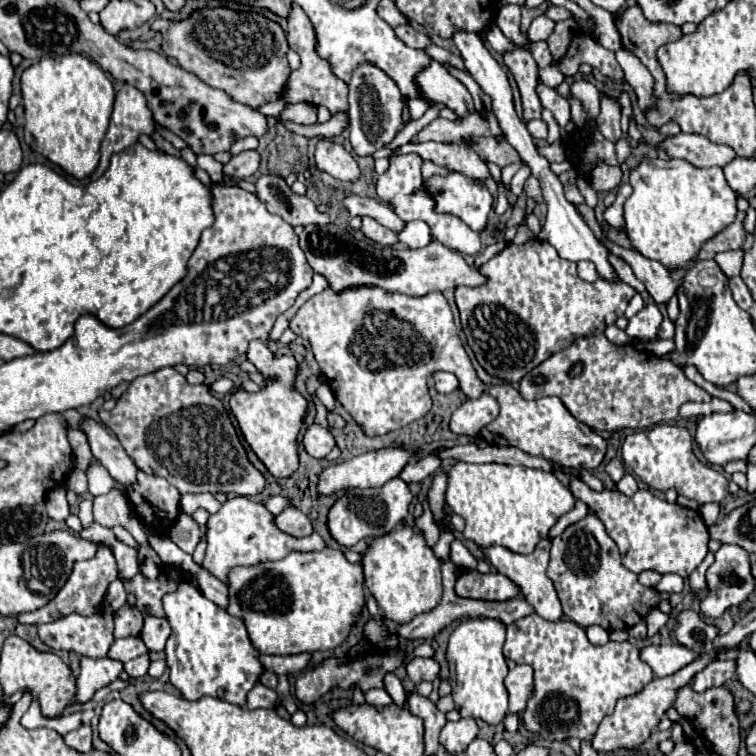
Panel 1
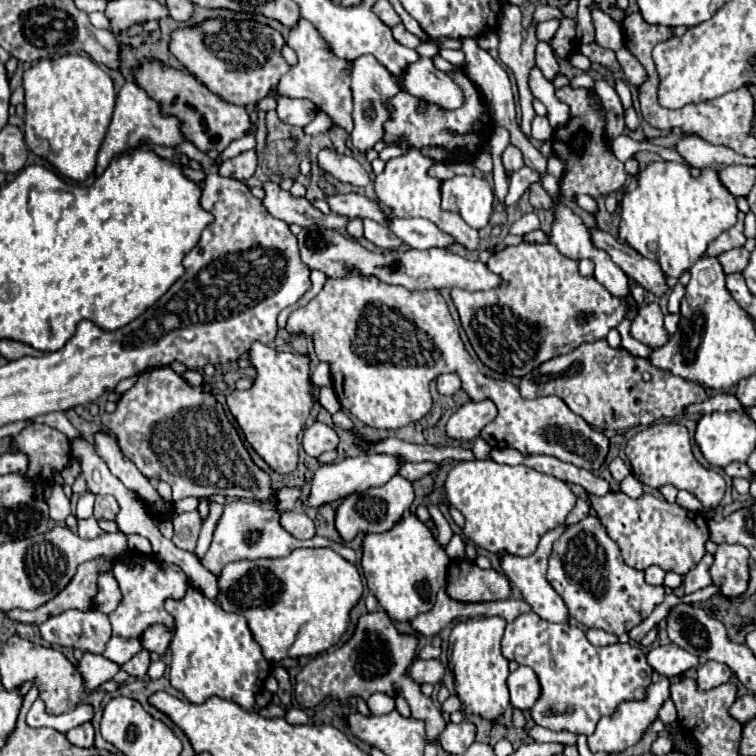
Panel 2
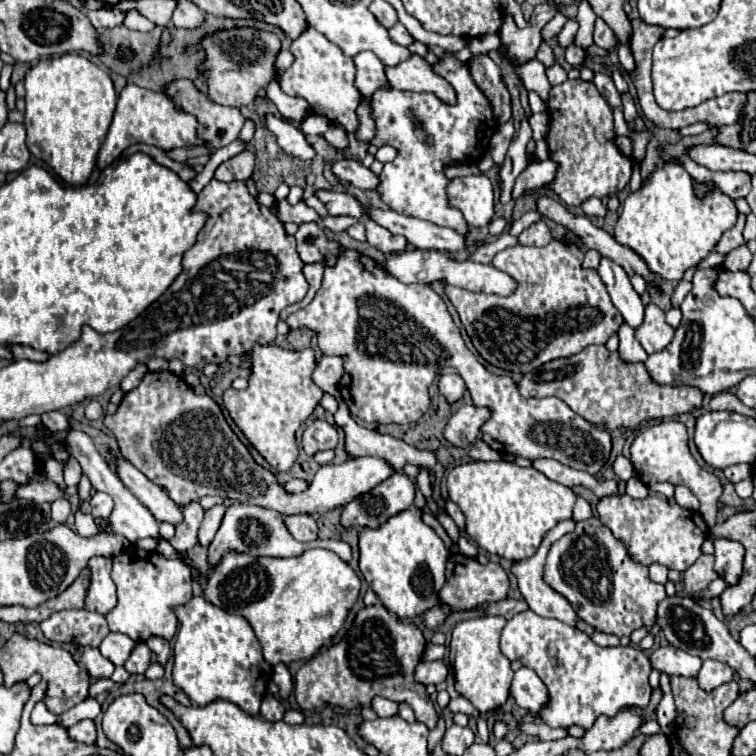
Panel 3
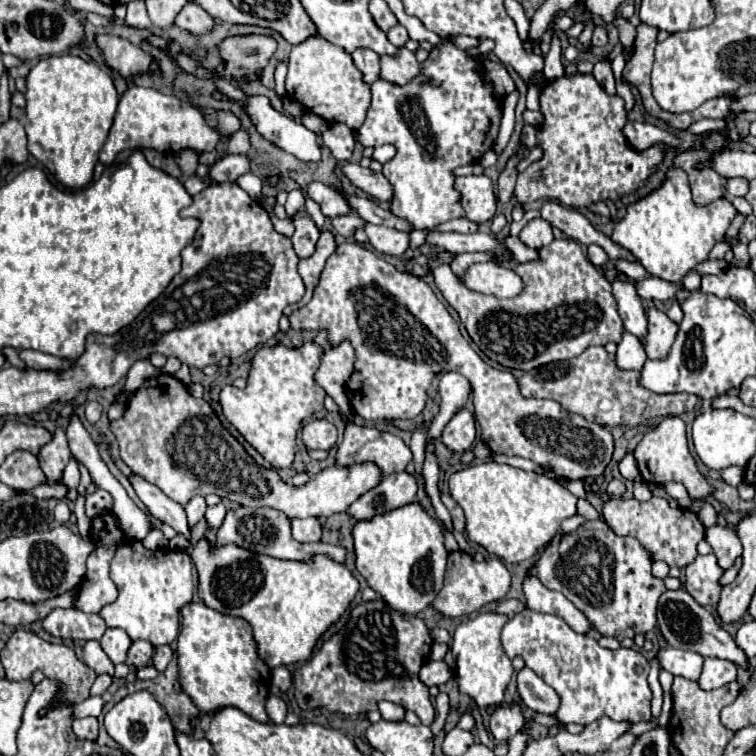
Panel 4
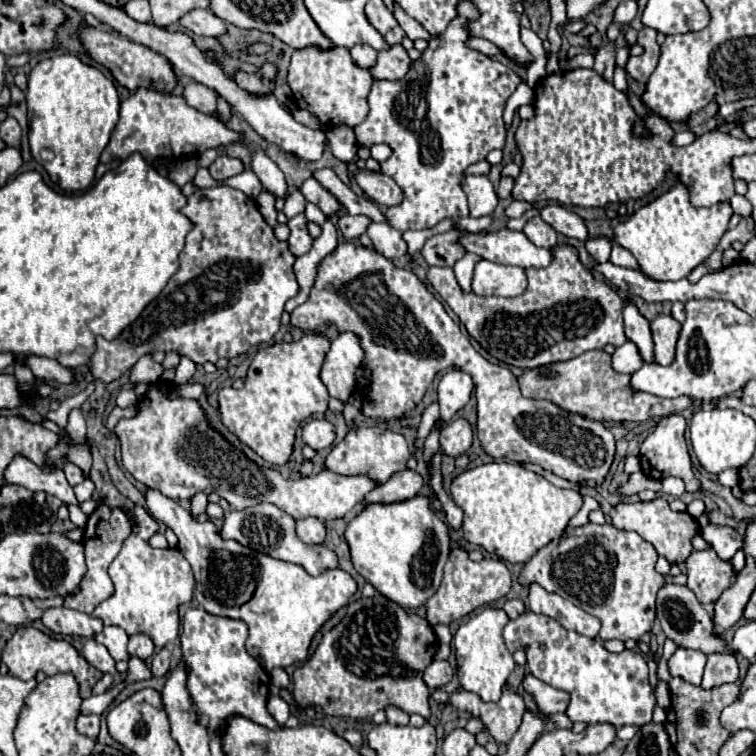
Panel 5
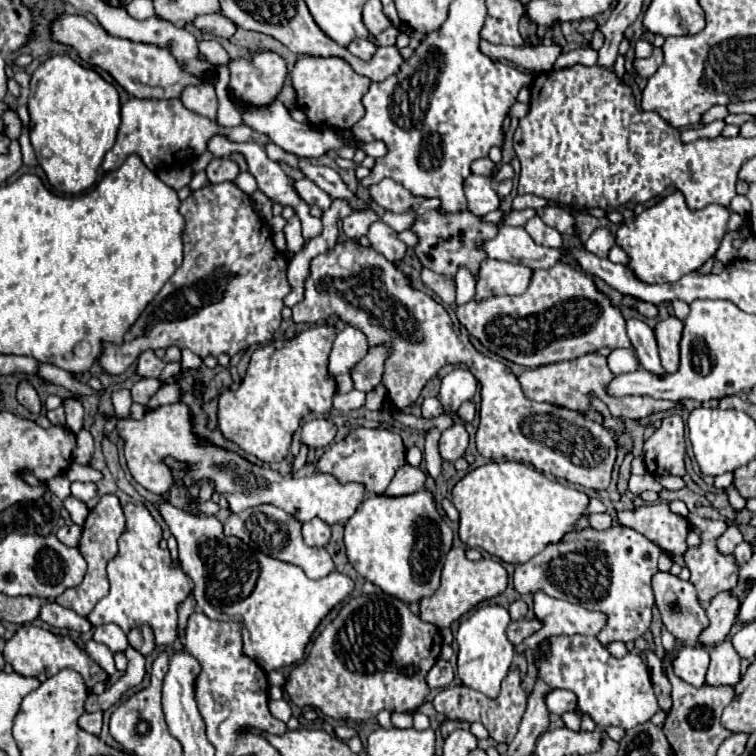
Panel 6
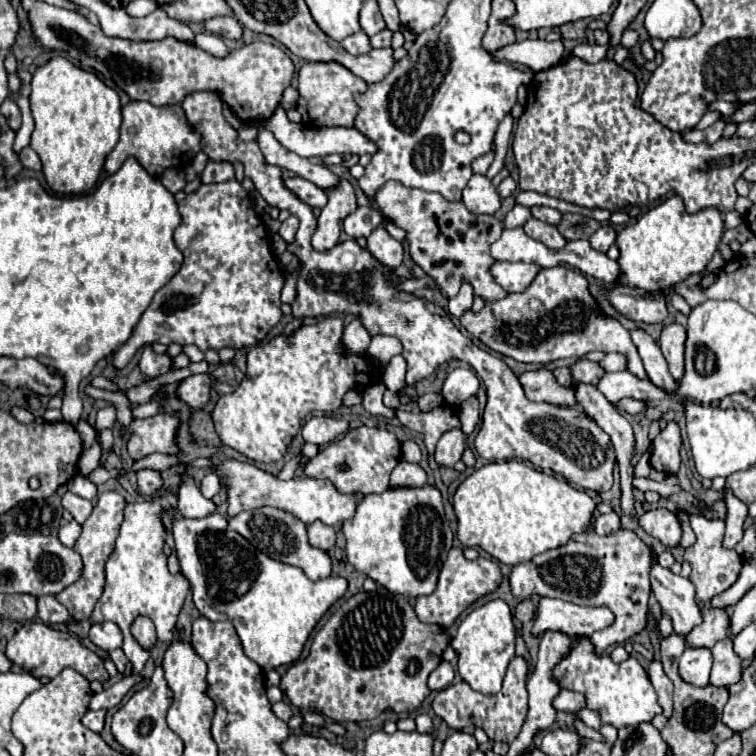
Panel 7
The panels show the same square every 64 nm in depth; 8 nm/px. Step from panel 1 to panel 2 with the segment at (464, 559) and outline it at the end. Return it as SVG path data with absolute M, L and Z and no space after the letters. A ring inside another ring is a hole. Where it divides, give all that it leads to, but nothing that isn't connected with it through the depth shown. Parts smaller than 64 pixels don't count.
M454 536L450 540L450 544L446 546L446 554L448 554L450 560L468 560L466 550L464 550L464 542L462 542L460 536Z

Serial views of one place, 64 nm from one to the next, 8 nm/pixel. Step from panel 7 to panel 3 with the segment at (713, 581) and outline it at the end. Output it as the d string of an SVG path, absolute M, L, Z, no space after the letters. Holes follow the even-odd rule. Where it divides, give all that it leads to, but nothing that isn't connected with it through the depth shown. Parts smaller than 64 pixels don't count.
M702 554L696 564L692 564L686 572L684 572L684 590L688 594L696 594L700 590L704 590L712 580L716 580L716 572L712 570L714 566L714 556Z

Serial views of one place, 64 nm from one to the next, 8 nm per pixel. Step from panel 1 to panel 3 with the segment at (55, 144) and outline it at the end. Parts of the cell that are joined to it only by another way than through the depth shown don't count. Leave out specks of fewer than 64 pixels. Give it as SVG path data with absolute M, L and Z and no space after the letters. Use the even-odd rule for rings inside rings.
M64 54L40 60L26 72L26 112L24 128L30 152L44 160L68 184L86 184L94 166L100 144L112 122L116 92L110 76L94 62L80 54Z

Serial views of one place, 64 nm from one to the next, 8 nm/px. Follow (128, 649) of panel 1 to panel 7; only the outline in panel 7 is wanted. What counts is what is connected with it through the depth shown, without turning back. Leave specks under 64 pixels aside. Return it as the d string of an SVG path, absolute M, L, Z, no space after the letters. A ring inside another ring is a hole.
M102 622L102 624L92 624L90 628L90 640L106 650L106 652L112 652L116 648L122 646L122 632L120 628L114 624L114 622Z

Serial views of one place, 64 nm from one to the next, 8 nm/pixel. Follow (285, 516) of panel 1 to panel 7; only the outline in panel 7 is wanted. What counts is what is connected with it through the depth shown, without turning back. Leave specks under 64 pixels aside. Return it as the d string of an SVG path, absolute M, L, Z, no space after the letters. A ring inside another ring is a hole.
M312 522L306 526L306 532L308 532L308 542L314 546L314 548L320 548L320 550L330 550L336 542L336 530L332 526L326 526L324 522Z

